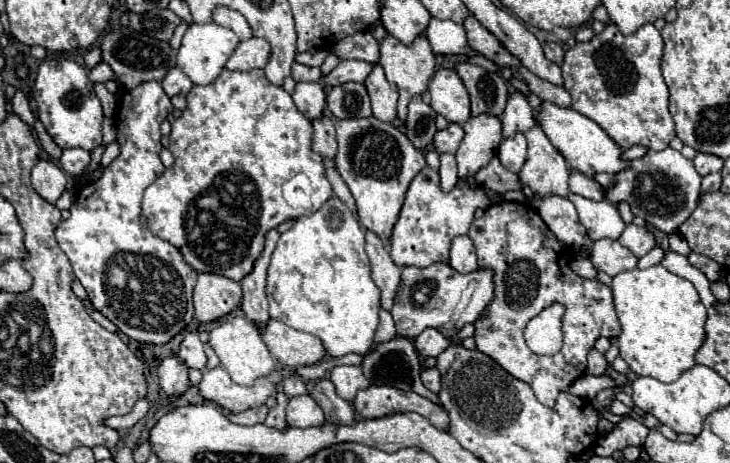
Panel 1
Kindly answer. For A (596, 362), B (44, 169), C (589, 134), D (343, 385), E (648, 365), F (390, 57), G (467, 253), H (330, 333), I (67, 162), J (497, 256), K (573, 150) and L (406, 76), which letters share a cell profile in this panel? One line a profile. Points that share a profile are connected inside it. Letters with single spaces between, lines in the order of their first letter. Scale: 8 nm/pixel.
A
B
C K
D
E
F L
G
H
I
J

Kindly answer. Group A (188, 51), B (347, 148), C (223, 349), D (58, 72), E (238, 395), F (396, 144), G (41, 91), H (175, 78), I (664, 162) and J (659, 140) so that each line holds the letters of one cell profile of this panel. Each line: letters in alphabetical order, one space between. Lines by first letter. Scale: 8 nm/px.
A
B F
C
D G
E
H
I
J

